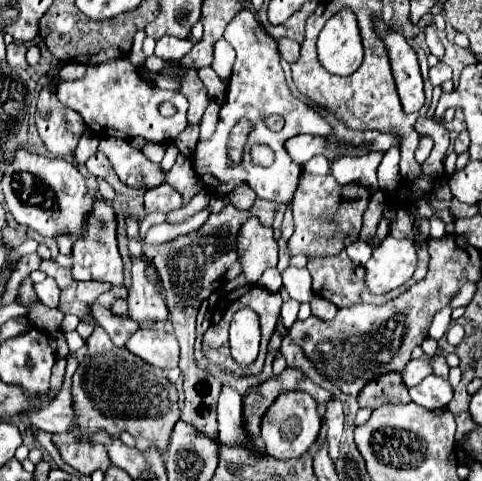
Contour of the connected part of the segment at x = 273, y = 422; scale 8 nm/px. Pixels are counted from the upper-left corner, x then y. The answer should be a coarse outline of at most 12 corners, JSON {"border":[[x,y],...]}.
{"border":[[280,394],[262,418],[266,454],[302,456],[322,416],[310,394]]}

